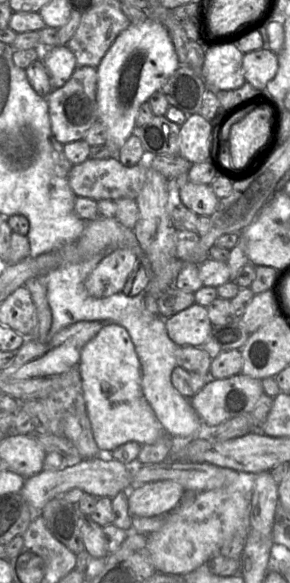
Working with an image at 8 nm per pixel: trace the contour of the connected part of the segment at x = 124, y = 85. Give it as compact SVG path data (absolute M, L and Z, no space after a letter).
M150 16L141 23L131 23L115 39L97 67L99 122L107 131L107 142L104 145L114 155L134 133L140 106L160 91L180 65L168 30Z

